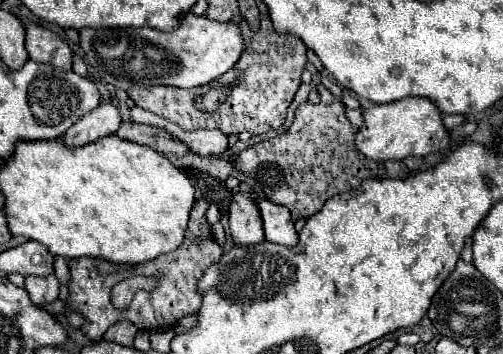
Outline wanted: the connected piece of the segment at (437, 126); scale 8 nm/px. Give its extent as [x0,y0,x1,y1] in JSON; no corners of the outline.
[355,98,449,160]

